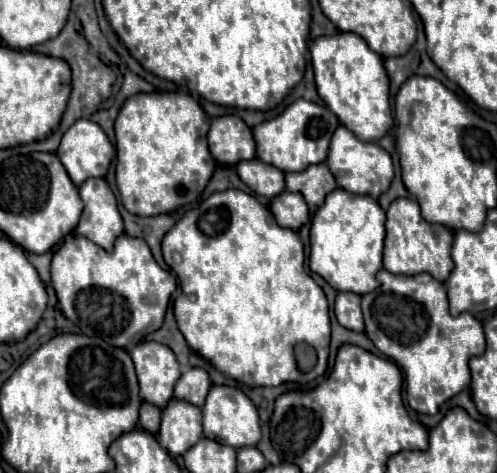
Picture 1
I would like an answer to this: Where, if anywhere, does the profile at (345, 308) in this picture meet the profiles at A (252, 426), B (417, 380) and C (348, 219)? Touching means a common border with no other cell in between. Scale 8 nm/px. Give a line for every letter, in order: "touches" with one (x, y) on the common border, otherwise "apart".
A: apart
B: touches (362, 314)
C: touches (350, 291)

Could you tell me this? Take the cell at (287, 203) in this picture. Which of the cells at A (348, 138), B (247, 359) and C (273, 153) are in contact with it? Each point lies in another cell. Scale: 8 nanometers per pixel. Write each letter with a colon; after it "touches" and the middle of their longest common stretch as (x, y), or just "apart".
A: apart
B: touches (278, 223)
C: apart

